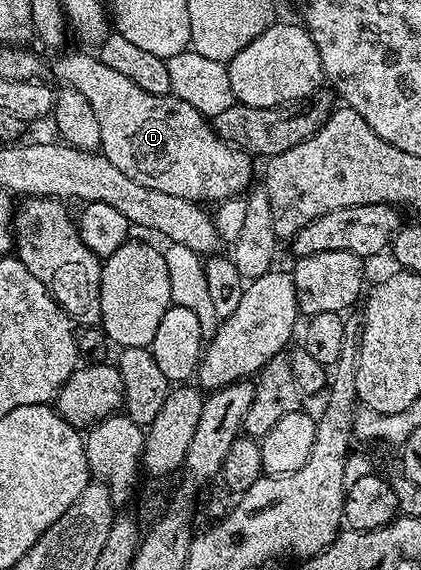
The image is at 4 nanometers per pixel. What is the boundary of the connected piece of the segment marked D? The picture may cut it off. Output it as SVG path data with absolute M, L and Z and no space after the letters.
M73 51L65 55L57 63L57 75L70 91L83 93L95 109L95 121L99 121L100 154L115 165L115 169L127 173L131 181L139 181L139 185L147 185L147 189L159 189L159 193L171 193L174 197L183 197L192 203L210 205L216 199L229 199L232 195L248 192L253 182L253 163L249 152L232 147L213 132L212 122L200 115L187 101L175 94L156 95L147 93L147 89L139 89L123 73L118 73L107 65L103 65L96 54L83 55Z

